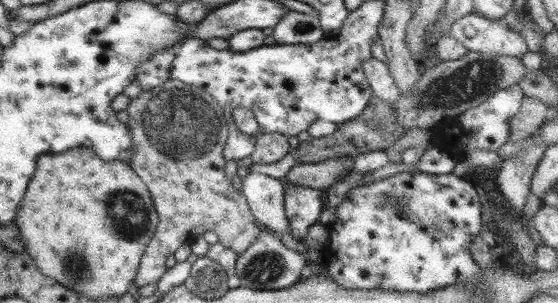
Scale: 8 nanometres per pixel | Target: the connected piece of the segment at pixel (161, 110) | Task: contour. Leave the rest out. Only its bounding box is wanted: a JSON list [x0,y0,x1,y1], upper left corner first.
[125,79,260,287]

